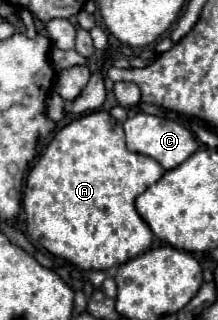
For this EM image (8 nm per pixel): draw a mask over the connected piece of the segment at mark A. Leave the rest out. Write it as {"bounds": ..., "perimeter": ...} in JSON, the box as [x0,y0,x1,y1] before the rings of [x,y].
{"bounds":[22,111,164,269],"perimeter":[[[92,111],[62,127],[26,177],[22,208],[26,215],[26,229],[30,239],[56,257],[70,261],[80,269],[118,267],[132,257],[148,251],[152,245],[152,231],[134,209],[134,199],[164,175],[164,169],[146,155],[126,149],[124,129],[110,113]]]}

